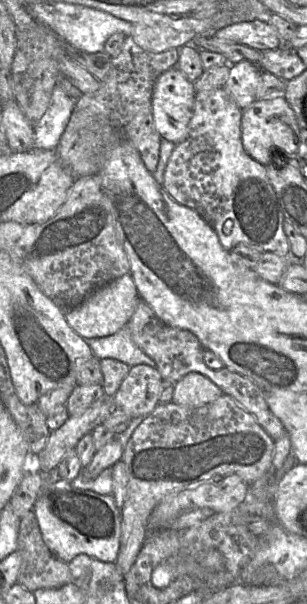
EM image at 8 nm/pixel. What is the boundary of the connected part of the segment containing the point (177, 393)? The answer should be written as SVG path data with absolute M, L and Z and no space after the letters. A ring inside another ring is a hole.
M191 372L174 384L172 402L185 407L201 407L224 393L207 377Z

